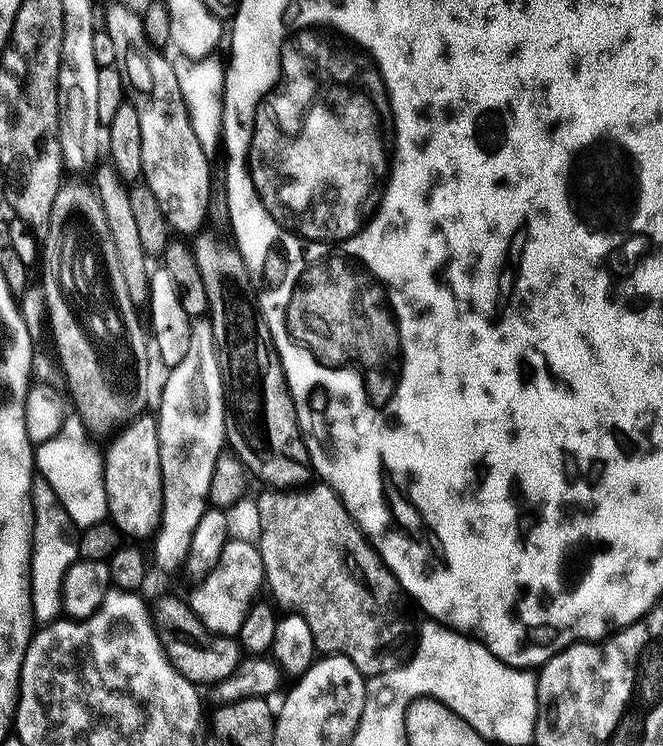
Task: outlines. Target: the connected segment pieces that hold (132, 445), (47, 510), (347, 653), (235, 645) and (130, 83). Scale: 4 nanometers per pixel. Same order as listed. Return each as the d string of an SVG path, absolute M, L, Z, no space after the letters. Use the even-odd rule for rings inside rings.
M141 414L132 418L116 434L108 449L102 452L108 515L118 533L128 535L133 541L144 542L140 540L147 541L160 527L162 512L162 470L155 415Z
M39 474L32 477L32 565L30 590L32 591L32 618L37 625L45 626L61 619L64 602L63 582L70 566L76 563L78 532L70 514L58 502L54 490Z
M323 482L309 483L299 490L264 490L256 504L256 516L258 518L258 528L261 531L258 536L259 539L256 540L256 545L264 563L264 578L267 591L272 591L273 598L271 597L271 599L281 609L284 607L284 610L289 613L306 618L306 626L310 626L310 634L314 634L317 653L335 654L350 658L350 662L354 662L354 666L366 678L379 678L397 667L398 661L401 659L400 651L403 650L404 643L408 640L408 612L404 609L406 597L392 571L385 566L380 555L377 554L362 534L362 530L350 518L350 514L343 502L340 501L338 493L330 485Z
M160 596L150 608L152 623L156 625L156 633L160 645L170 661L190 683L197 686L221 684L240 664L242 649L239 639L231 636L214 637L202 626L202 622L193 614L187 599L176 596Z
M112 4L108 8L108 17L103 17L102 20L103 31L108 32L114 38L114 50L118 54L122 54L122 75L127 84L126 96L130 103L134 106L134 110L138 110L138 123L142 129L142 180L150 186L150 190L154 190L154 198L158 198L158 206L162 206L162 214L166 214L166 222L169 229L173 233L176 232L190 232L189 234L196 234L205 227L204 219L208 216L208 203L212 200L212 168L210 165L210 157L204 153L202 146L198 146L198 137L194 135L194 126L190 126L190 114L186 110L186 102L182 98L182 90L178 90L178 78L176 77L178 68L177 65L172 65L166 57L164 52L159 47L152 44L150 38L146 36L146 30L143 28L141 20L141 13L139 11L127 8L124 4Z

